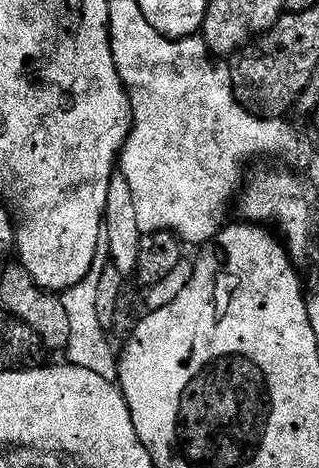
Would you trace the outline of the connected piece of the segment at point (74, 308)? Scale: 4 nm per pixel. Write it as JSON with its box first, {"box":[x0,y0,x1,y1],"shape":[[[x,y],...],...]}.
{"box":[61,235,119,383],"shape":[[[101,235],[95,260],[92,263],[90,274],[74,287],[70,287],[61,295],[63,306],[70,321],[70,342],[64,349],[67,361],[76,368],[92,370],[106,381],[115,383],[119,379],[119,361],[115,351],[112,352],[107,331],[100,325],[97,315],[97,289],[99,289],[100,277],[105,268],[110,264],[108,237]]]}

